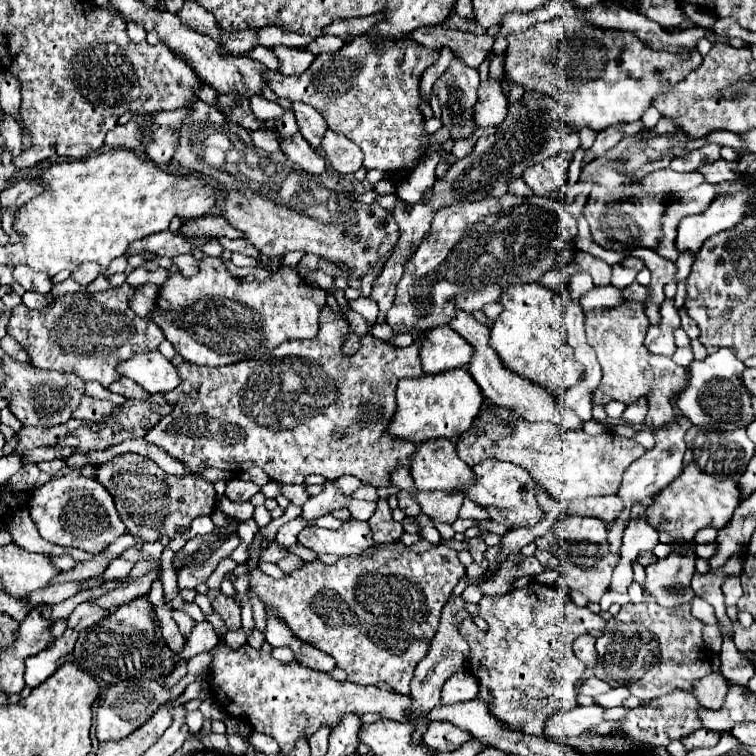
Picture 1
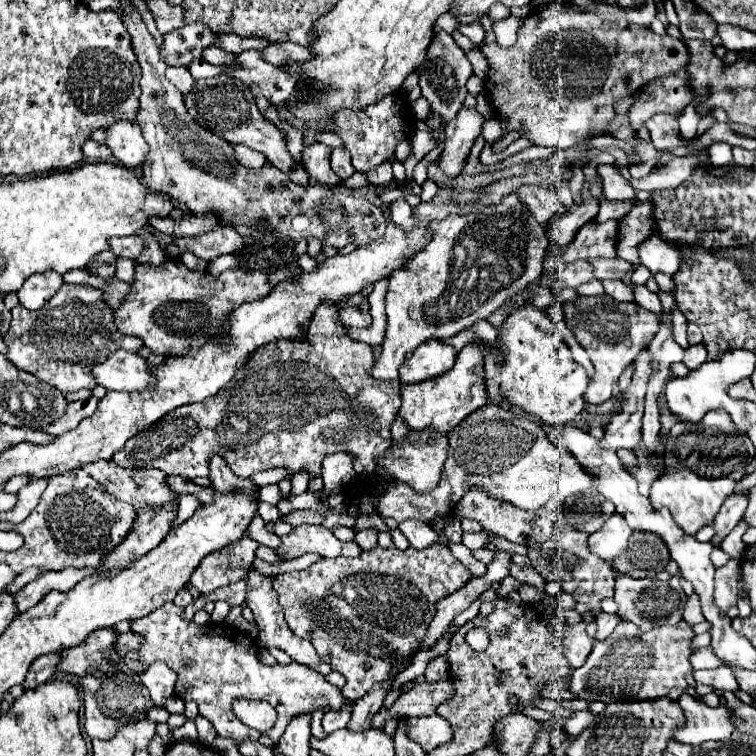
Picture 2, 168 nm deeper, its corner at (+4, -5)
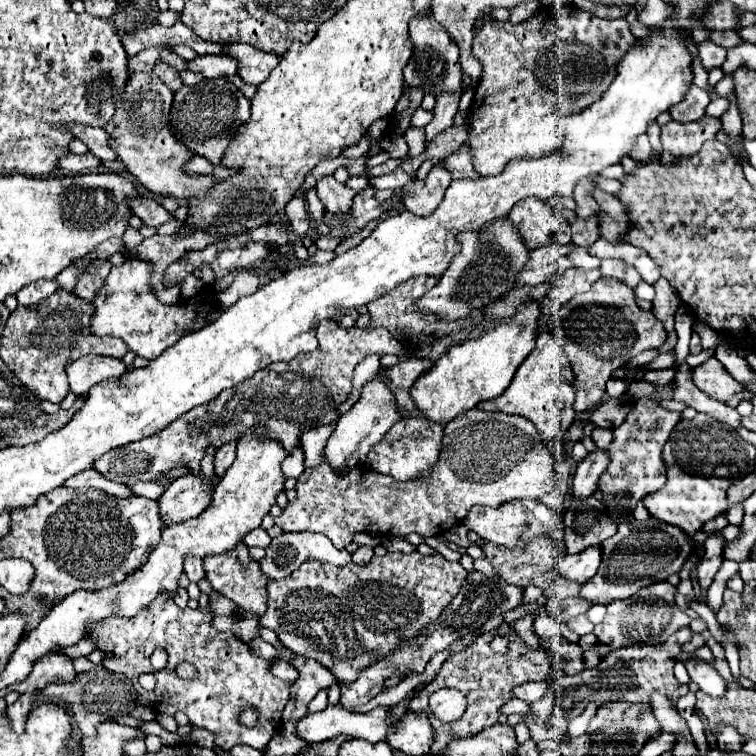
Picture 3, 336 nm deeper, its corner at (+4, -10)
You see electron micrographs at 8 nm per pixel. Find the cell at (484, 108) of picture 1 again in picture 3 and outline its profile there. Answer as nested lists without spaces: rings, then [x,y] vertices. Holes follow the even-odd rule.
[[[443,162],[437,164],[423,182],[407,182],[403,190],[403,204],[409,212],[427,216],[431,214],[439,202],[443,200],[443,194],[451,182],[451,174],[443,168]]]

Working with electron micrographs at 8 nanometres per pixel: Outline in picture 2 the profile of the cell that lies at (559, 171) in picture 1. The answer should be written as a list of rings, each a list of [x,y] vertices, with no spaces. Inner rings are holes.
[[[523,185],[523,187],[519,187],[517,195],[519,195],[519,199],[527,205],[527,209],[535,215],[535,219],[537,219],[545,229],[549,229],[551,217],[553,217],[555,213],[561,213],[561,211],[563,211],[563,205],[561,205],[561,201],[559,201],[557,189],[553,189],[553,187]]]

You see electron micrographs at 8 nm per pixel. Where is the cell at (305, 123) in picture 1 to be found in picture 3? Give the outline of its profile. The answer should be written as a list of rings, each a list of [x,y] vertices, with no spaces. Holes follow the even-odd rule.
[[[333,176],[321,178],[317,182],[315,190],[317,190],[317,196],[319,196],[321,204],[325,206],[325,210],[331,212],[331,214],[337,214],[337,216],[349,212],[353,196],[357,194],[355,190],[347,188],[345,184],[339,184]]]

